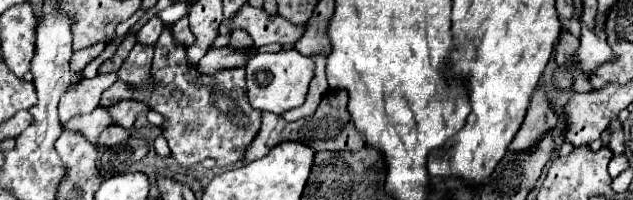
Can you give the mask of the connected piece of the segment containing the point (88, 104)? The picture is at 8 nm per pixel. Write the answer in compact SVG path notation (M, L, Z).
M97 74L91 80L75 80L69 92L59 100L59 120L65 124L69 118L79 114L89 114L99 106L103 90L107 90L117 80L117 74Z

